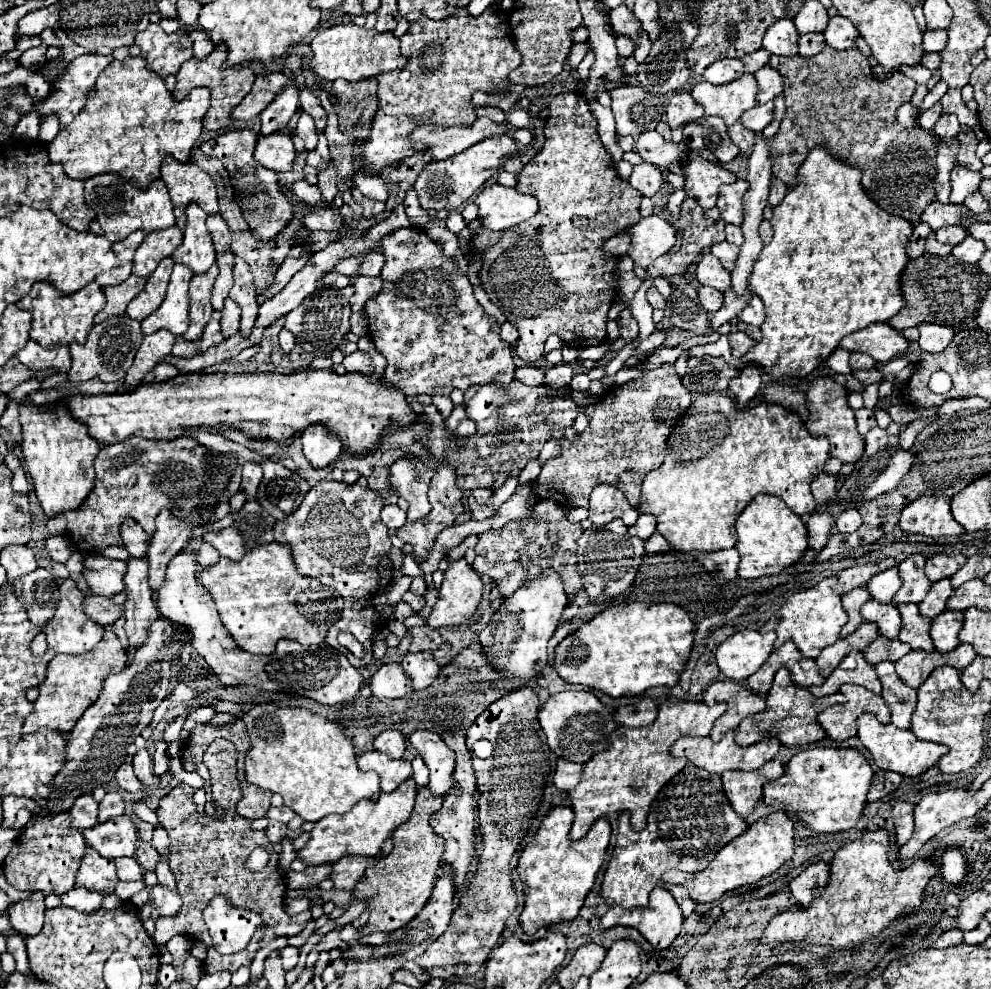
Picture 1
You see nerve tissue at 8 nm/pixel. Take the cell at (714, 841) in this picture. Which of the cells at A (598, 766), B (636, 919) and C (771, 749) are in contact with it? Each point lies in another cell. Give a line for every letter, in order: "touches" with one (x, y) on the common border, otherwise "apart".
A: touches (650, 805)
B: touches (637, 906)
C: touches (704, 769)

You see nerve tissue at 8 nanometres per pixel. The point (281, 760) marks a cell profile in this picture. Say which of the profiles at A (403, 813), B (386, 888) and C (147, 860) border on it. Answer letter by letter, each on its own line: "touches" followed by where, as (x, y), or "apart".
A: touches (351, 808)
B: apart
C: apart

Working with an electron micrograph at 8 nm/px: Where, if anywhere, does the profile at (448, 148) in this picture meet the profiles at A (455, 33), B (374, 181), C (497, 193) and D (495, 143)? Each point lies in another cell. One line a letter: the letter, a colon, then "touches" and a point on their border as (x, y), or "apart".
A: touches (436, 126)
B: apart
C: apart
D: touches (470, 146)

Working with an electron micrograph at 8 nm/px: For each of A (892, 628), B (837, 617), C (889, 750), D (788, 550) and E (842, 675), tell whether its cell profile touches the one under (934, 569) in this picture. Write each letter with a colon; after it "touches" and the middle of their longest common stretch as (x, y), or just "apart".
A: apart
B: apart
C: apart
D: apart
E: apart

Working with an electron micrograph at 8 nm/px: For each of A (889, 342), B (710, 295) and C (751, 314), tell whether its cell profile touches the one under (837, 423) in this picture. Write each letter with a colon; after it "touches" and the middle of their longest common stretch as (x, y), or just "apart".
A: apart
B: apart
C: apart

